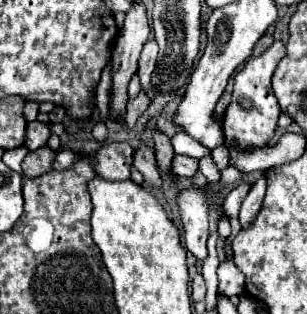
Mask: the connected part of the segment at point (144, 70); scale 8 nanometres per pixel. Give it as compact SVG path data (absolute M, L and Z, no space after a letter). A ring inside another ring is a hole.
M149 39L149 41L145 43L143 53L141 53L141 59L139 59L139 71L137 71L137 75L141 77L141 87L147 89L149 97L155 95L155 91L153 91L153 87L151 87L151 83L149 83L149 77L151 77L151 73L153 73L153 69L155 69L155 63L157 63L157 51L159 51L157 41L155 41L155 39Z

